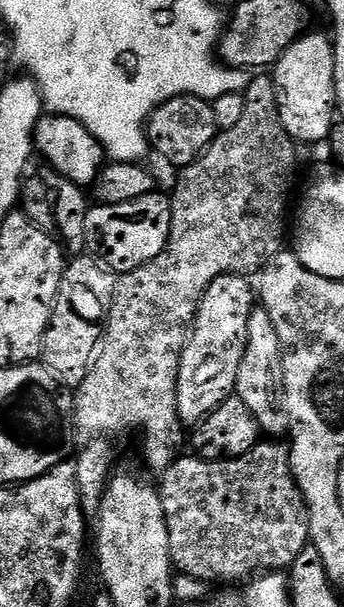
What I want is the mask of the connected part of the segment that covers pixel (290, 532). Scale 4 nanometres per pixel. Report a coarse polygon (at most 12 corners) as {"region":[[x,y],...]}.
{"region":[[289,448],[179,456],[160,477],[173,568],[289,570],[310,512]]}

